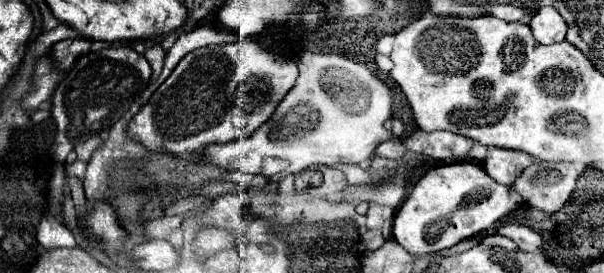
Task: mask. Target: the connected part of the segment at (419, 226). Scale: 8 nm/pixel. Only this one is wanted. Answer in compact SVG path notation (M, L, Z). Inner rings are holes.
M469 161L439 165L429 169L415 183L409 197L397 209L393 221L393 239L415 257L433 257L441 249L453 247L463 239L491 229L495 221L515 211L521 203L523 199L513 191L513 187L499 185L481 167ZM439 219L447 221L447 227L437 237L431 237L429 225Z

